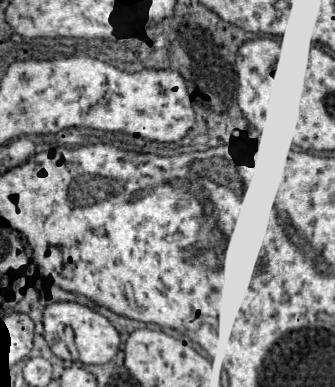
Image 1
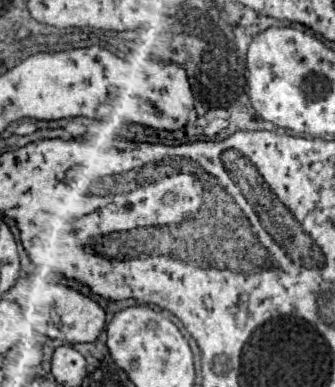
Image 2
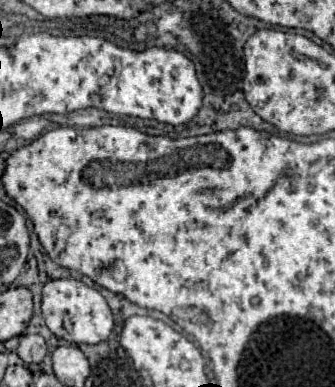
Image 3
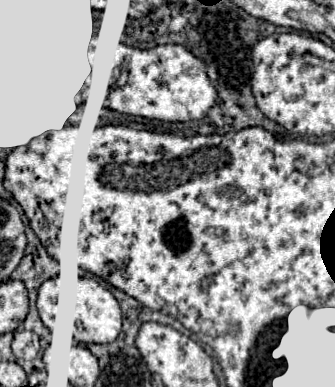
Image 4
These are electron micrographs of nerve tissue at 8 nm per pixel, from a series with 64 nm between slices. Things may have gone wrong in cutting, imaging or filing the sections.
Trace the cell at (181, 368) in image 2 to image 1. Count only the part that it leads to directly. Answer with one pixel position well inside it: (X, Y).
(182, 383)

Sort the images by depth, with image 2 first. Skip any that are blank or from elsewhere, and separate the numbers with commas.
2, 1, 3, 4

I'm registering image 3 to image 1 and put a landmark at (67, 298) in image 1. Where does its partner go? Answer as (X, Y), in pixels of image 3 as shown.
(63, 278)

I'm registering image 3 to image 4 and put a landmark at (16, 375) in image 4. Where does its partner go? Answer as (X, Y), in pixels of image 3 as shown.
(25, 377)

